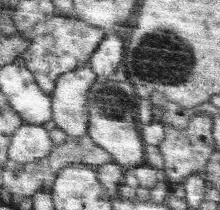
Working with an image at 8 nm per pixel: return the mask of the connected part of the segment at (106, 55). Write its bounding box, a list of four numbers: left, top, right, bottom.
[90,33,127,77]

